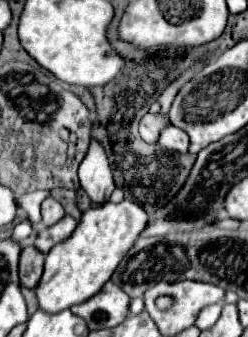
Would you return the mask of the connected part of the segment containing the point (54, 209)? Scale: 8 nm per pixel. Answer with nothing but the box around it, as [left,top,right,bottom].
[41,196,65,226]

